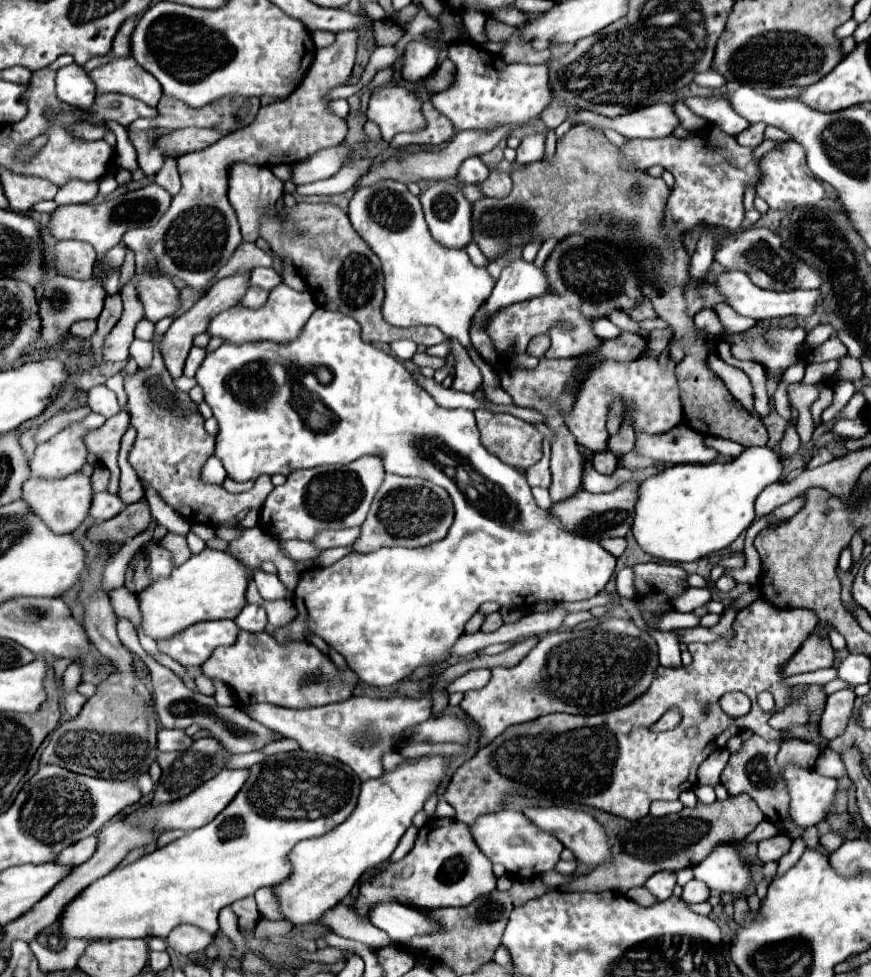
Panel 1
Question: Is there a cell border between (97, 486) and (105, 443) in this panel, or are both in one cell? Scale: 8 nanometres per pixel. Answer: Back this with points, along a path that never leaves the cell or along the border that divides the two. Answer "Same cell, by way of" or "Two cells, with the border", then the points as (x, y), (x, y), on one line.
Two cells, with the border (98, 464), (101, 464), (102, 466), (110, 470), (110, 484), (108, 484), (107, 491)

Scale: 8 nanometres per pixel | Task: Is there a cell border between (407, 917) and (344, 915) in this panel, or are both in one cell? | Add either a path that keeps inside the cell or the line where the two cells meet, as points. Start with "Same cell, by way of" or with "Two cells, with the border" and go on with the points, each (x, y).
Two cells, with the border (367, 916), (369, 918), (369, 921), (374, 926), (376, 926), (376, 928), (383, 930), (387, 934), (387, 937), (391, 939), (391, 943)

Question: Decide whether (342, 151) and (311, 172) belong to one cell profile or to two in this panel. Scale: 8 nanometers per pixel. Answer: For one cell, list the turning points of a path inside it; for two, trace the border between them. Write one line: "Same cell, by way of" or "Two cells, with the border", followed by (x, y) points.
Same cell, by way of (327, 162)

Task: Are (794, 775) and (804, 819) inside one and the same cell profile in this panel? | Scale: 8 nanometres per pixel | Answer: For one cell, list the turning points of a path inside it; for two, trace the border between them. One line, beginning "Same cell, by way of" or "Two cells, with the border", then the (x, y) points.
Same cell, by way of (800, 772), (804, 811)

